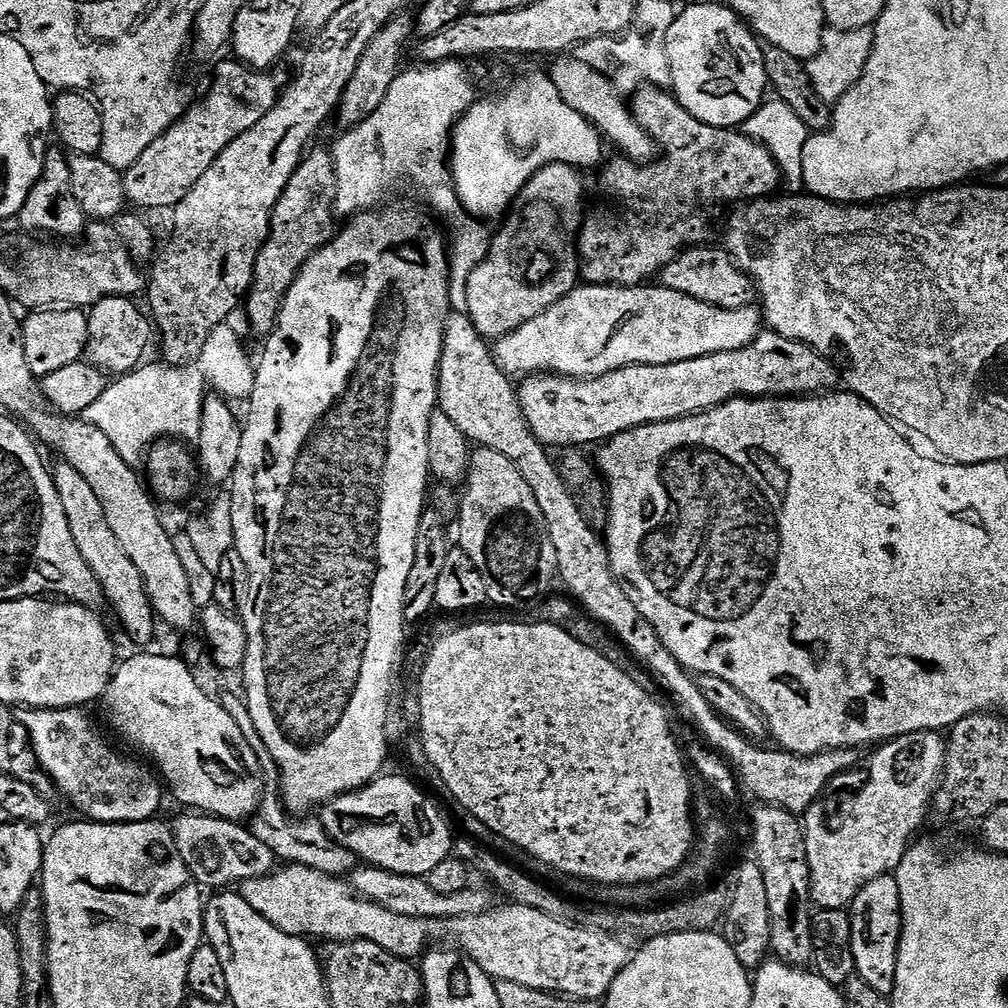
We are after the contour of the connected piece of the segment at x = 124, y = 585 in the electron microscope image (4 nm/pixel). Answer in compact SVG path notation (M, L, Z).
M65 462L58 464L57 468L51 469L52 481L58 490L58 498L62 498L62 510L66 510L66 522L70 522L70 534L74 538L74 546L78 546L78 554L82 554L82 562L86 562L94 578L98 578L103 599L106 604L108 600L109 606L116 611L129 638L140 644L150 643L156 632L158 617L152 608L152 600L146 594L142 574L138 574L138 566L130 562L114 530L110 530L110 522L106 522L106 510L102 510L102 502L98 502L86 478L82 478L74 466Z

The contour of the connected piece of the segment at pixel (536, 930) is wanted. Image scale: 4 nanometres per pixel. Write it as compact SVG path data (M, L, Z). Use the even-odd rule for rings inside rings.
M285 863L268 876L250 878L238 886L238 895L255 912L262 914L266 922L278 926L278 930L291 936L305 938L322 936L328 940L327 942L369 940L382 946L382 950L390 950L390 954L403 960L415 961L423 957L426 949L433 943L432 936L436 942L443 941L440 940L443 936L453 936L454 939L460 940L459 951L470 957L478 966L482 966L482 970L487 976L492 977L493 981L514 982L519 986L529 987L530 990L555 994L560 998L573 996L576 1002L603 1001L610 986L614 986L614 978L618 978L618 974L628 965L630 959L629 945L621 937L614 936L610 932L585 928L583 923L558 922L558 918L550 918L550 914L542 914L542 910L534 910L530 906L508 902L505 903L505 908L496 906L482 914L459 916L453 920L406 918L402 914L394 914L378 906L373 900L363 900L352 891L351 883L345 882L341 877L331 876L325 872L319 872L316 868L301 864Z

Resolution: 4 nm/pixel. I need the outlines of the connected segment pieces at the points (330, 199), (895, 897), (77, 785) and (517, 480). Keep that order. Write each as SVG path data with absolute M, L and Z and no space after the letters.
M309 151L294 170L282 198L278 198L274 206L272 225L256 259L252 287L246 297L246 311L256 336L266 338L276 329L280 308L294 278L300 273L300 267L332 240L338 228L335 203L336 163L332 160L331 151Z
M889 874L866 882L862 890L852 899L852 945L854 946L854 966L856 975L861 976L878 994L891 997L898 970L898 950L902 934L902 914L900 913L900 881Z
M83 707L78 708L29 708L27 710L21 711L19 713L18 719L20 720L22 726L28 731L28 741L32 744L32 749L34 754L38 758L38 762L44 767L45 774L51 778L53 785L61 792L69 796L72 799L72 804L74 807L80 811L80 814L83 814L87 819L98 823L98 824L137 824L143 820L153 819L157 815L156 812L160 808L160 803L163 802L164 796L166 800L166 792L162 787L161 781L158 779L157 773L153 771L147 763L139 764L136 760L131 760L130 757L124 756L120 757L114 749L108 745L108 740L106 737L100 733L100 728L87 716L85 709Z
M477 447L472 452L467 484L468 489L460 500L458 546L470 554L470 562L478 566L486 582L489 601L501 609L539 601L549 591L552 580L554 584L557 579L556 555L554 542L550 542L546 530L546 518L542 518L538 502L534 502L534 490L530 490L526 478L522 478L522 470L518 470L506 454Z

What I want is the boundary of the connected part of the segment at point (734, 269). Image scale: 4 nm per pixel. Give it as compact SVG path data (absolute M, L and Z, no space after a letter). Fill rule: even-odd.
M697 246L685 248L667 264L658 277L659 283L670 290L678 290L678 294L686 294L698 302L706 302L710 306L718 306L726 310L747 308L754 300L752 279L732 261L732 257L719 247Z

